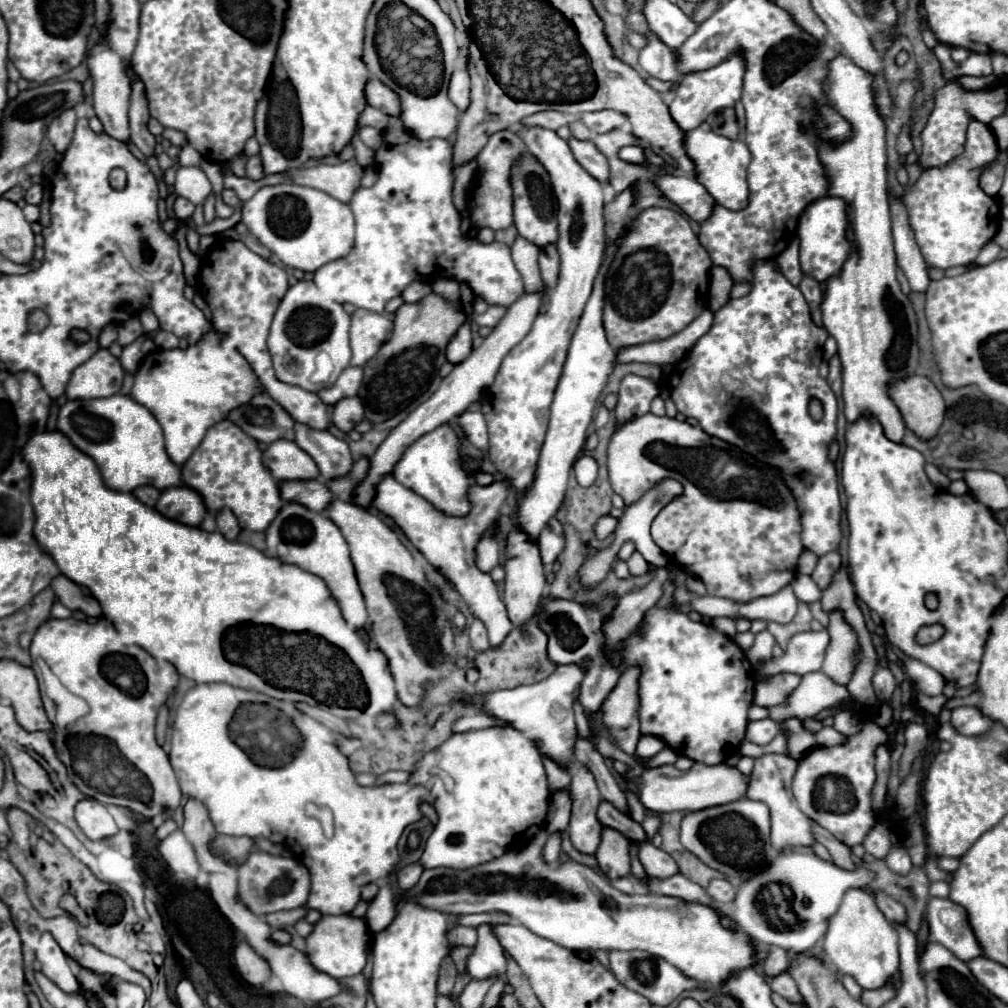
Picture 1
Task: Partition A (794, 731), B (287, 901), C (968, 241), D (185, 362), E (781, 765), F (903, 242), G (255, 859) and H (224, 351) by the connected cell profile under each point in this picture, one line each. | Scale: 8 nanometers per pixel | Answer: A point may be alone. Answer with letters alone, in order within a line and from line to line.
A
B G
C
D H
E
F

